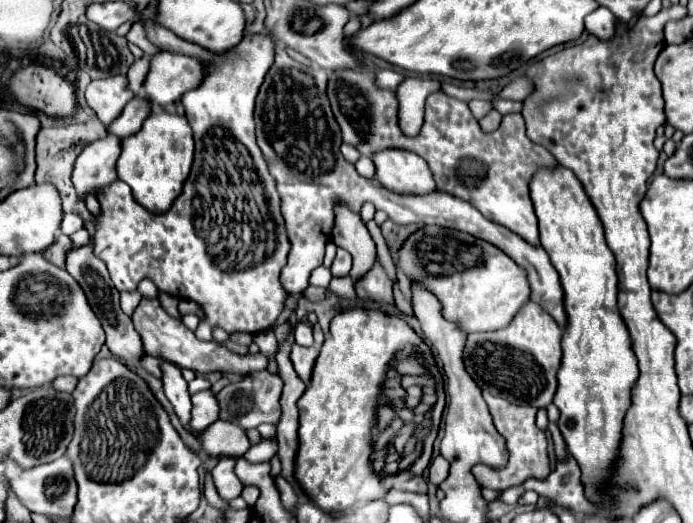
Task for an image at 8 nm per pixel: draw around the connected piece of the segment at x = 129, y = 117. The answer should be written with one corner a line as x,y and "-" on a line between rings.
134,97
126,107
124,111
118,115
118,119
114,119
114,123
108,125
108,133
116,135
116,137
128,137
132,133
136,133
140,127
142,127
142,121
148,117
152,105
142,99
142,97

